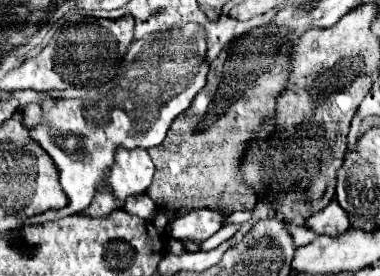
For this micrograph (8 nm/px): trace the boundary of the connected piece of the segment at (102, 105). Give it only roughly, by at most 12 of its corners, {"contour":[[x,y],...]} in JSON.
{"contour":[[204,27],[134,39],[104,87],[20,107],[66,207],[116,145],[156,147],[206,85]]}

